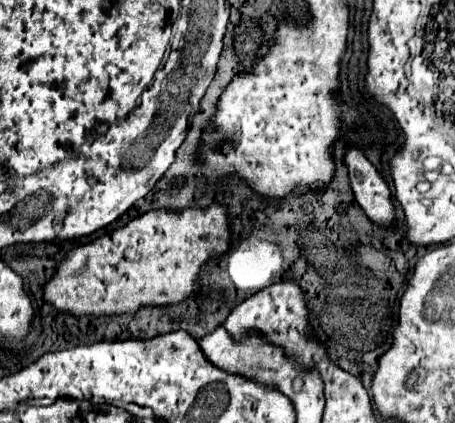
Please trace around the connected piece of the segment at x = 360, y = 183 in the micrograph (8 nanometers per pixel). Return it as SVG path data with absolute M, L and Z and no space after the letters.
M346 147L344 161L350 173L350 185L356 201L366 211L366 215L376 223L394 221L394 205L390 201L390 189L386 181L378 175L376 167L366 159L358 147Z

